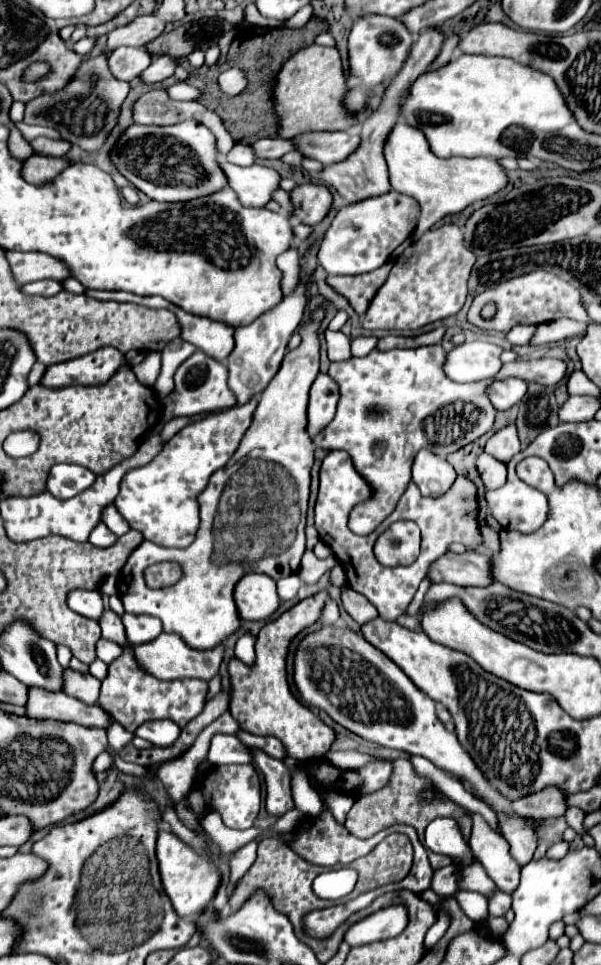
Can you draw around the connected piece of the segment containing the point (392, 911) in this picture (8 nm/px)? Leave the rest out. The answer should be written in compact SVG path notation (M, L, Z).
M405 905L385 907L383 911L377 911L365 917L363 921L355 923L353 927L349 927L345 933L345 941L351 947L355 947L355 945L367 945L373 941L381 941L381 939L391 939L405 929L407 925L405 913L407 913Z

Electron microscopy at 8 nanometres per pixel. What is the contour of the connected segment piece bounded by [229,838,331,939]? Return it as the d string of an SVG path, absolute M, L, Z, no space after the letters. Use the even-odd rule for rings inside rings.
M264 839L258 844L257 859L253 863L253 867L247 871L247 875L237 883L231 899L229 899L229 913L233 913L235 909L239 909L257 889L265 891L267 895L271 895L273 899L273 907L277 911L281 911L283 915L287 915L287 919L293 923L293 929L297 933L299 939L303 939L305 935L301 933L301 919L305 913L313 911L313 909L323 909L327 905L331 905L331 901L323 901L319 897L315 897L311 883L313 879L322 872L323 868L309 864L295 853L283 840Z

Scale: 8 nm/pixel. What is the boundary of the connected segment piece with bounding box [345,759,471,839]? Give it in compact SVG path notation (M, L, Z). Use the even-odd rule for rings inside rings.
M397 759L393 761L393 777L391 783L381 789L375 791L371 795L363 795L361 799L355 799L351 811L347 813L347 821L345 827L355 835L355 837L373 837L377 831L391 827L393 823L405 823L417 829L419 837L423 837L425 827L437 819L437 817L453 817L455 821L459 821L459 827L463 831L463 837L469 839L471 835L471 817L467 815L467 811L463 807L459 807L457 803L453 803L451 799L447 799L445 795L441 795L441 799L431 799L431 801L421 801L421 791L425 787L431 787L433 783L421 775L415 773L413 765L409 759Z

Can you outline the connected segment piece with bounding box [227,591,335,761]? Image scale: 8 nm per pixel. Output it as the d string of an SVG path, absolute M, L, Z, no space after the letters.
M319 591L303 601L299 601L295 607L285 611L279 619L267 623L255 641L257 661L253 667L243 665L239 659L231 659L227 665L229 681L231 681L231 703L229 711L239 721L241 729L253 733L253 731L269 731L269 733L255 733L255 735L273 735L283 741L289 757L297 761L309 761L315 757L323 757L329 747L335 741L335 733L331 727L327 727L319 717L315 717L303 703L299 703L287 685L287 671L285 671L285 659L291 639L319 621L321 611L325 607L325 601L329 599L329 591Z

